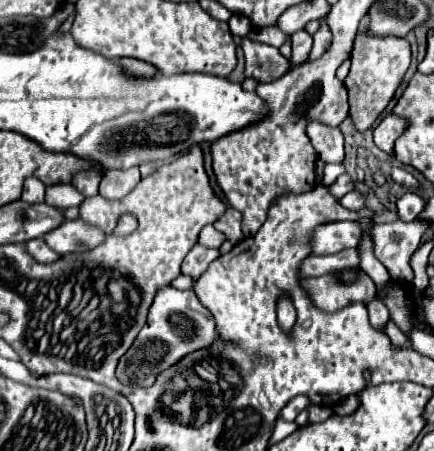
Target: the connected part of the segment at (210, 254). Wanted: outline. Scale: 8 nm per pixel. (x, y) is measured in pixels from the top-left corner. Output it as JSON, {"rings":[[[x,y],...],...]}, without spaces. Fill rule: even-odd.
{"rings":[[[195,245],[187,257],[183,259],[183,265],[181,265],[181,273],[183,275],[191,275],[193,279],[199,279],[201,273],[209,267],[209,263],[213,259],[219,257],[219,251],[217,249],[209,249],[209,247],[203,247],[203,245]]]}

